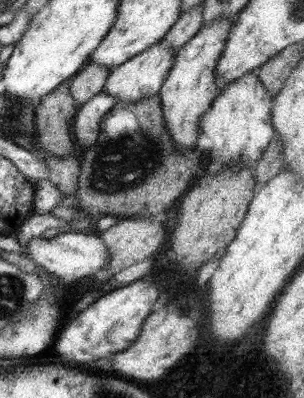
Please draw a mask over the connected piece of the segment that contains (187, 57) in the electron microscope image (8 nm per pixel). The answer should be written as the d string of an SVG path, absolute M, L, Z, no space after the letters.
M220 18L201 26L191 41L187 41L176 51L173 66L161 85L158 94L163 109L164 125L183 152L199 149L197 141L200 117L211 108L212 102L220 92L215 71L233 22L228 18Z

